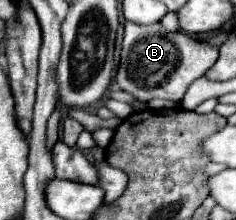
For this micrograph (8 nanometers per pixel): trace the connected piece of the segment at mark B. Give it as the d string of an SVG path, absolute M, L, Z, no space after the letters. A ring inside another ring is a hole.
M126 21L124 29L126 31L122 41L122 55L116 73L116 83L122 91L132 93L140 101L150 101L150 99L182 101L188 85L194 79L202 77L218 59L218 47L208 45L206 41L192 39L182 31L166 33L166 29L160 23L138 25Z

